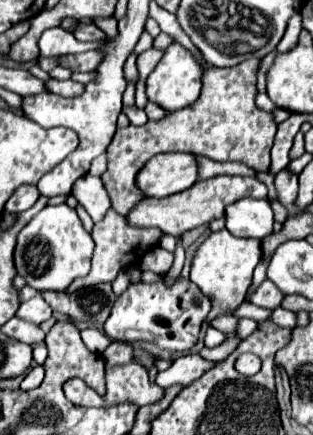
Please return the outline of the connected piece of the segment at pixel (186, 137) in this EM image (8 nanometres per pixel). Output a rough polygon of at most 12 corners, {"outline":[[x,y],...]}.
{"outline":[[259,60],[203,72],[201,96],[117,128],[101,176],[127,214],[159,152],[269,170],[277,124],[255,106]]}

